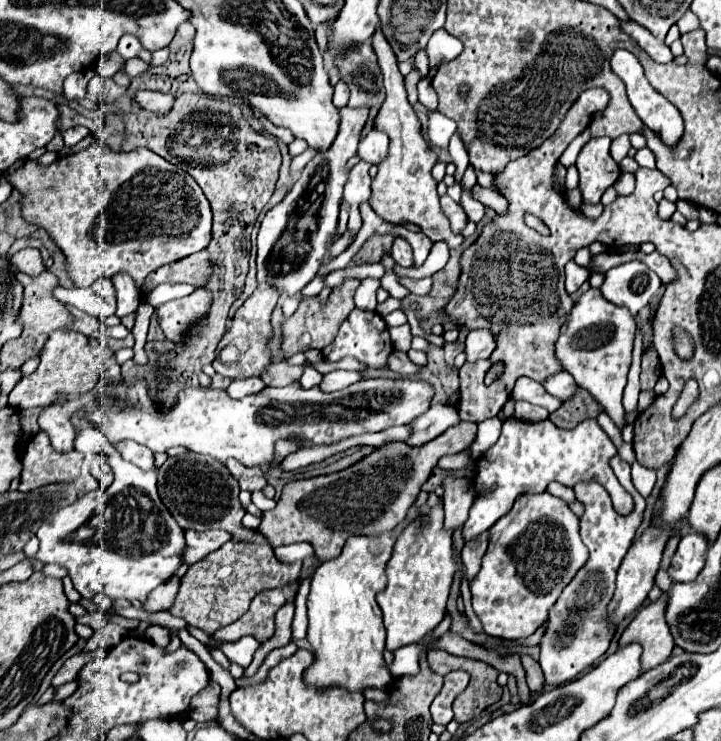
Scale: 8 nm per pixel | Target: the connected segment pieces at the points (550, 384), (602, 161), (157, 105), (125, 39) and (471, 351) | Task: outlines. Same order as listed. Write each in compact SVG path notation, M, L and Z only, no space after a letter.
M561 371L561 373L555 373L555 375L549 375L543 383L543 389L553 395L553 397L559 397L559 399L567 399L571 397L571 391L575 391L575 379L571 379L571 375L567 375L567 371Z
M609 137L591 139L577 157L577 171L579 171L579 191L583 195L585 203L599 203L601 195L607 187L611 187L619 175L621 169L609 155Z
M137 91L133 95L133 103L139 109L145 109L155 115L167 115L173 109L175 97L169 93L159 93L159 91Z
M132 34L123 35L117 46L117 51L123 59L131 59L131 57L141 57L142 60L149 62L152 53L147 49L143 49L143 45L139 43L137 37Z
M473 329L467 335L467 345L465 345L467 361L489 359L489 355L493 353L495 347L497 347L495 333L491 329Z

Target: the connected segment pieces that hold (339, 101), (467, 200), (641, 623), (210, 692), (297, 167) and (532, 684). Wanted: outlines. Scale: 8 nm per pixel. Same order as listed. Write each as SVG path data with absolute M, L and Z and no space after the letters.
M337 83L335 85L335 95L333 95L333 105L335 107L345 107L349 101L349 91L347 91L347 85L345 83Z
M461 193L460 205L470 221L479 222L485 215L483 203L473 199L469 193Z
M663 593L657 601L649 603L647 607L641 607L619 639L619 645L627 645L633 641L641 643L643 647L641 663L645 671L667 661L675 645L669 625L665 621L665 607L667 607L667 593Z
M209 681L209 685L191 699L187 715L199 723L213 721L217 719L217 705L219 705L219 685Z
M308 148L302 154L294 157L291 162L290 174L295 176L295 173L300 172L317 154L318 151Z
M521 655L521 663L523 663L525 671L527 671L527 685L529 685L529 689L535 691L535 693L541 693L545 689L545 679L543 679L543 671L541 671L539 663L533 661L527 655Z

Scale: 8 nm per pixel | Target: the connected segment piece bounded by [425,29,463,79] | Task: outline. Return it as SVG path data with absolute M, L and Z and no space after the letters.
M439 29L433 35L433 39L429 41L427 49L425 49L427 57L429 57L429 79L437 73L437 69L443 63L455 59L461 53L461 49L463 49L463 45L461 45L459 39L455 39L453 35L449 35L445 29Z

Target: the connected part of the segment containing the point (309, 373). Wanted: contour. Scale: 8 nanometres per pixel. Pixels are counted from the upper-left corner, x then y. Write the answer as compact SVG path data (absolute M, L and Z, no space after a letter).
M305 367L305 373L301 375L301 379L297 381L299 385L301 385L301 389L311 389L311 387L315 387L315 385L319 385L321 383L321 379L323 379L323 375L319 375L313 367Z

